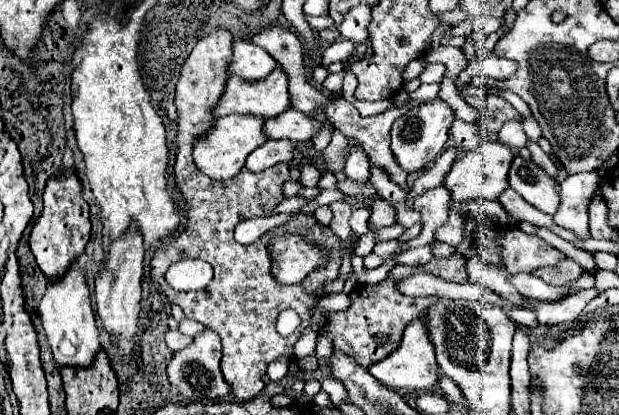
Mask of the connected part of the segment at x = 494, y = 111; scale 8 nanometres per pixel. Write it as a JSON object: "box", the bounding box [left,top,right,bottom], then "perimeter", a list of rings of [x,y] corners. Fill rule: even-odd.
{"box":[479,95,521,135],"perimeter":[[[487,95],[485,109],[479,111],[479,117],[481,117],[483,135],[485,135],[485,131],[487,133],[497,133],[501,129],[501,125],[511,121],[511,119],[521,119],[521,115],[497,95]]]}

